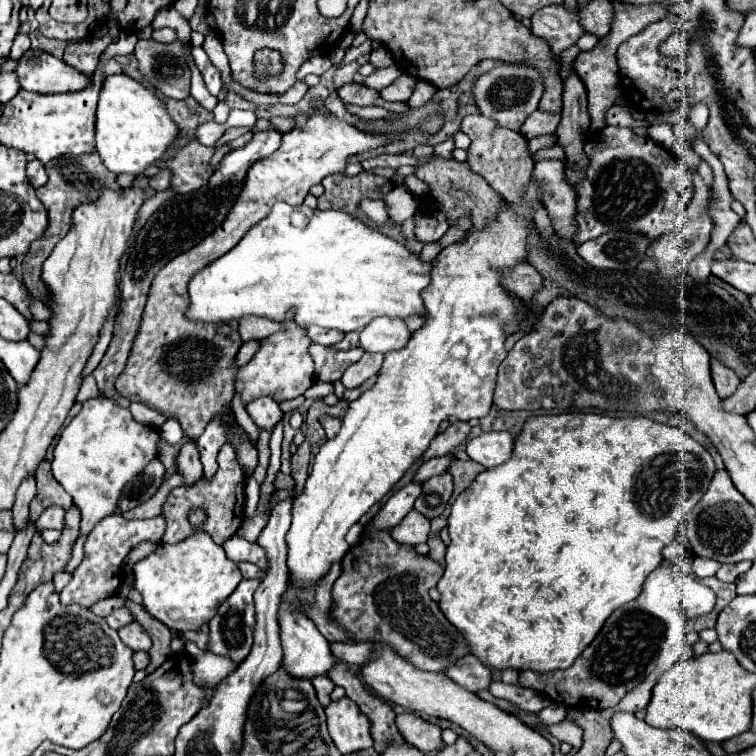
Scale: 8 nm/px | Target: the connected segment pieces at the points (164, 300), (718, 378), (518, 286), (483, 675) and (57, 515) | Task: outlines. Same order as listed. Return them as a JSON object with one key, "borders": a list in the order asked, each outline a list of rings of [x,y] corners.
{"borders":[[[[317,109],[307,117],[303,127],[285,133],[281,147],[249,169],[241,195],[237,197],[237,203],[233,203],[225,223],[221,223],[213,235],[207,235],[201,243],[197,243],[197,247],[177,255],[157,273],[125,371],[115,383],[117,393],[129,401],[139,399],[163,415],[171,415],[181,423],[183,433],[189,439],[197,439],[201,431],[205,431],[207,423],[211,423],[217,415],[225,415],[223,427],[227,429],[227,443],[235,447],[241,469],[253,475],[257,467],[257,449],[247,439],[245,431],[241,431],[241,427],[235,423],[231,409],[231,399],[235,395],[233,381],[237,373],[235,357],[243,341],[227,323],[197,323],[185,317],[185,307],[189,307],[189,279],[201,271],[201,267],[207,267],[213,263],[213,259],[219,259],[231,251],[249,231],[249,227],[257,225],[261,219],[265,219],[265,215],[269,215],[275,201],[301,205],[309,189],[321,183],[323,177],[343,173],[351,155],[373,151],[399,139],[401,135],[375,135],[361,131],[341,121],[333,113]]],[[[711,359],[711,375],[713,375],[713,381],[715,381],[717,395],[719,395],[721,399],[733,395],[733,391],[735,391],[735,389],[739,387],[739,383],[741,383],[741,379],[737,379],[737,375],[735,375],[729,367],[721,365],[717,359]]],[[[517,263],[517,267],[503,271],[503,277],[505,277],[503,285],[525,301],[533,299],[533,295],[543,287],[541,275],[529,263]]],[[[465,655],[463,659],[457,659],[453,667],[447,667],[445,675],[473,693],[487,689],[493,681],[493,673],[475,655]]],[[[49,507],[41,513],[41,517],[35,523],[37,523],[37,529],[61,529],[63,517],[65,517],[65,509]]]]}

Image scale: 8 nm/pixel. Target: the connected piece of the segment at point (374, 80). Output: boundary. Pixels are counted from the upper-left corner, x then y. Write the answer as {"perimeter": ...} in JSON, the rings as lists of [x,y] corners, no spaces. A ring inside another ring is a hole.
{"perimeter":[[[393,65],[393,67],[387,67],[387,69],[377,69],[377,71],[373,71],[369,77],[363,79],[362,84],[381,91],[381,89],[391,85],[399,75],[401,75],[401,69],[399,69],[397,65]]]}

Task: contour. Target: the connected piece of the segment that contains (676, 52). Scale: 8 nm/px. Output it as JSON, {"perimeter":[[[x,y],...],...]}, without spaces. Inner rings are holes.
{"perimeter":[[[673,33],[669,39],[665,39],[659,47],[661,55],[671,57],[671,59],[685,59],[689,51],[689,37],[685,33]]]}

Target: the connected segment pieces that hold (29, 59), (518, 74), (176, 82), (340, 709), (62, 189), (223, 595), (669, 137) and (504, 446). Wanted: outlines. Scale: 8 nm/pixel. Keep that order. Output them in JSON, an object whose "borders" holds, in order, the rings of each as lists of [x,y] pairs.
{"borders":[[[[29,49],[19,59],[19,67],[15,69],[15,73],[19,75],[19,83],[25,91],[43,95],[81,91],[93,81],[93,77],[81,75],[81,71],[69,67],[65,61],[39,49]]],[[[503,63],[501,67],[481,75],[477,81],[475,81],[475,87],[473,87],[473,95],[475,95],[475,101],[481,109],[483,115],[495,119],[499,125],[503,127],[509,127],[513,131],[519,131],[521,123],[537,109],[539,105],[539,99],[543,95],[543,81],[541,81],[541,75],[539,71],[531,69],[531,67],[523,67],[523,65],[507,65]]],[[[139,39],[133,55],[137,57],[139,69],[153,91],[161,91],[171,99],[189,97],[191,71],[181,43],[163,45],[153,39]]],[[[345,697],[341,701],[333,701],[325,709],[325,713],[329,735],[343,755],[373,747],[371,723],[367,715],[361,713],[361,709],[351,699]]],[[[97,153],[79,155],[79,157],[63,155],[63,157],[49,161],[45,165],[45,169],[47,169],[49,181],[37,189],[37,197],[49,213],[49,227],[45,229],[41,239],[33,241],[33,247],[29,247],[29,251],[23,259],[23,283],[27,285],[29,293],[35,299],[49,305],[49,291],[45,291],[45,283],[41,283],[41,263],[51,255],[57,241],[61,241],[73,227],[73,219],[71,219],[73,209],[77,209],[83,203],[95,203],[99,199],[101,187],[109,187],[113,191],[121,191],[121,187],[115,183],[115,175],[111,171],[107,171],[107,167],[103,165],[103,161]]],[[[195,531],[191,537],[183,539],[177,545],[159,543],[159,547],[149,557],[135,563],[133,573],[135,573],[135,589],[143,595],[143,605],[147,607],[147,613],[165,623],[171,631],[179,633],[197,631],[205,623],[209,623],[217,607],[233,593],[233,589],[237,589],[239,581],[243,579],[239,567],[225,555],[221,545],[213,543],[213,539],[205,531]]],[[[651,125],[647,129],[649,137],[653,137],[657,143],[661,143],[665,149],[669,149],[675,143],[675,135],[671,131],[671,125]]],[[[489,431],[467,443],[467,455],[483,467],[495,467],[505,463],[513,453],[515,437],[507,431]]]]}

